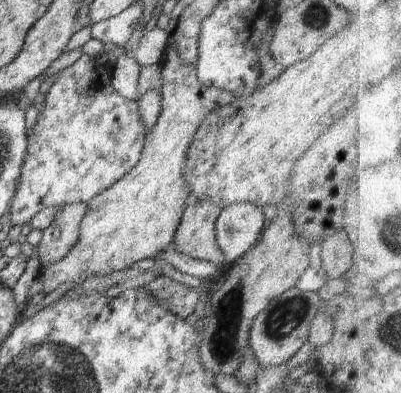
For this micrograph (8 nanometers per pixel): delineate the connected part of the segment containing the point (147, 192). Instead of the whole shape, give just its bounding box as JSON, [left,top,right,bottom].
[37,43,237,292]

